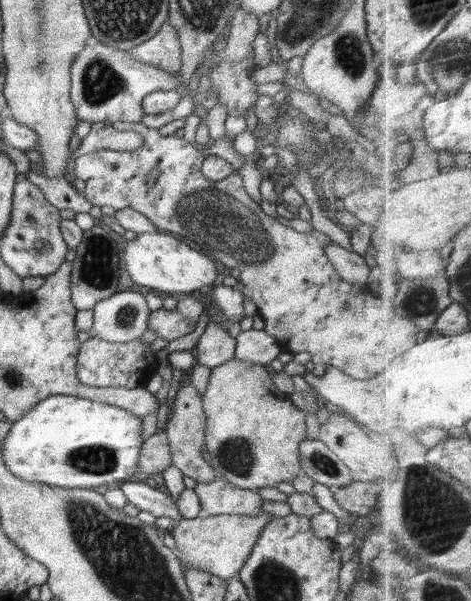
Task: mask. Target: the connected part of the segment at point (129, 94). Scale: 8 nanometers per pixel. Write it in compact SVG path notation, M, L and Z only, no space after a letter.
M89 39L85 50L73 61L70 98L79 121L92 124L110 122L128 127L132 123L141 124L141 118L146 114L142 108L143 98L152 91L176 91L182 81L179 73L167 73L148 63L133 60L130 51L103 47L95 39Z

